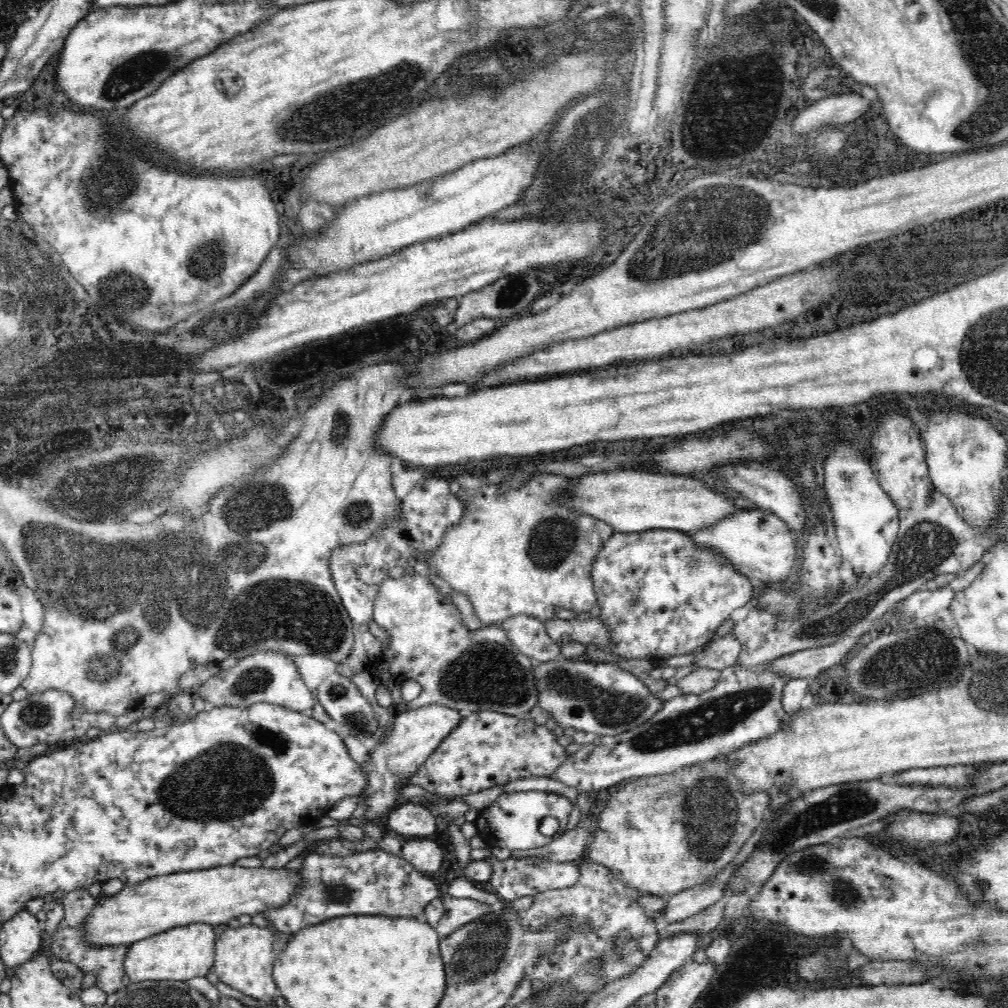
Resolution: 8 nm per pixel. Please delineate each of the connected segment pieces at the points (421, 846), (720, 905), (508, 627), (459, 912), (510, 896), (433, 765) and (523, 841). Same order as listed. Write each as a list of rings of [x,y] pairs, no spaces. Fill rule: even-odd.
[[[419,838],[404,844],[400,855],[420,873],[436,874],[443,862],[442,848],[435,840]]]
[[[726,900],[716,902],[713,906],[706,908],[703,912],[688,918],[687,920],[672,923],[664,929],[658,930],[659,942],[664,938],[678,936],[680,932],[691,932],[694,936],[704,936],[723,922],[726,912]]]
[[[524,614],[512,616],[512,618],[508,618],[508,620],[502,622],[502,629],[508,633],[508,638],[510,638],[510,642],[512,642],[513,646],[530,659],[548,662],[555,658],[562,657],[560,644],[550,638],[544,623],[540,619]]]
[[[448,893],[442,896],[442,903],[444,903],[445,914],[435,928],[440,939],[450,936],[456,929],[473,922],[476,918],[496,912],[498,909],[497,906],[488,906],[472,898],[453,898]]]
[[[488,854],[486,861],[492,865],[492,875],[489,880],[494,887],[494,892],[500,897],[501,902],[513,904],[522,896],[536,896],[546,890],[571,888],[577,884],[580,872],[579,862],[554,862],[546,857],[513,858],[498,860],[496,856]]]
[[[492,710],[469,711],[460,717],[453,731],[414,772],[414,776],[406,780],[406,784],[422,786],[433,795],[461,796],[517,778],[552,777],[569,756],[557,739],[557,732],[544,724],[536,724],[527,715],[518,717]]]
[[[538,790],[506,792],[500,794],[492,804],[482,809],[475,820],[477,834],[491,847],[507,848],[511,852],[539,848],[563,836],[572,810],[572,800],[555,792]],[[546,816],[559,820],[559,828],[553,836],[544,836],[538,826]]]

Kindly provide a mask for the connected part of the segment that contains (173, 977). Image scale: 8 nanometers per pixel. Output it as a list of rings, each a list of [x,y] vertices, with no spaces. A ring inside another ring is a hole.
[[[194,923],[170,928],[131,944],[124,960],[125,974],[131,983],[145,981],[180,981],[188,983],[196,977],[206,977],[215,961],[216,935],[211,924]]]

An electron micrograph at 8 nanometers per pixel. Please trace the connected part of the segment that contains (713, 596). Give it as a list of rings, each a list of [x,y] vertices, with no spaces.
[[[654,529],[628,533],[614,532],[614,534],[604,542],[600,552],[595,556],[592,563],[591,577],[595,586],[596,602],[598,606],[600,606],[598,619],[601,620],[602,624],[609,630],[611,644],[614,645],[614,655],[620,656],[620,658],[626,658],[626,660],[634,660],[634,658],[665,660],[677,655],[695,654],[706,647],[706,644],[712,639],[714,631],[724,620],[730,618],[730,614],[732,614],[736,608],[742,608],[744,605],[748,606],[748,601],[755,596],[759,586],[754,580],[749,579],[747,576],[740,574],[735,568],[732,568],[731,564],[727,564],[727,560],[724,560],[723,556],[715,552],[715,550],[697,546],[691,539],[690,534],[671,529]]]

